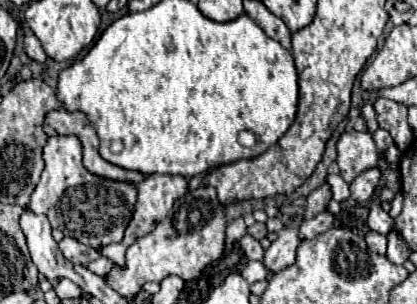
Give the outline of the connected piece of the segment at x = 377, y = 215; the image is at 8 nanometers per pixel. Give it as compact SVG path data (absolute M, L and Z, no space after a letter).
M376 199L370 207L370 215L368 215L368 227L374 233L382 233L384 237L390 235L390 231L394 231L394 219L380 209L380 201Z

